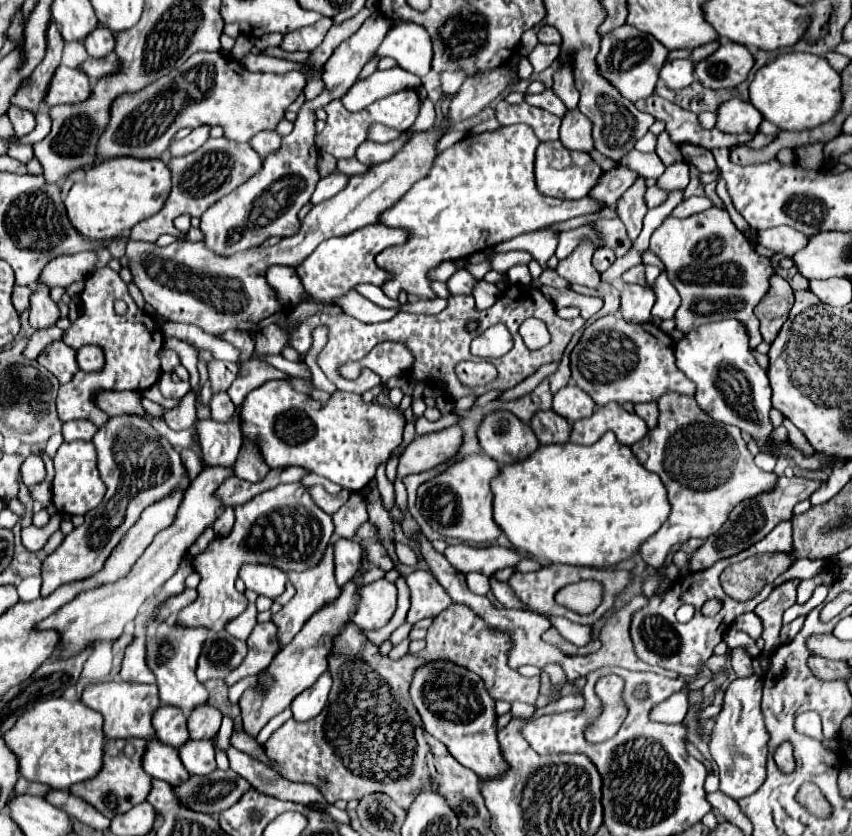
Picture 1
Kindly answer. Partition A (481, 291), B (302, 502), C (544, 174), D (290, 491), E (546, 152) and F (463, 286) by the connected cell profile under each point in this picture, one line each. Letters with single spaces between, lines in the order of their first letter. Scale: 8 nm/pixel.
A
B D
C E
F

